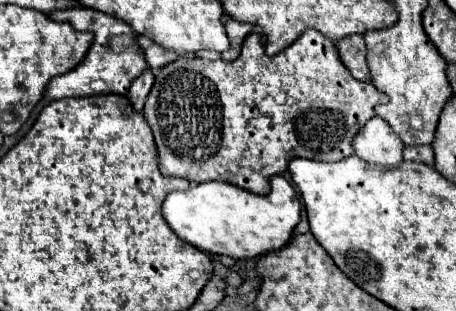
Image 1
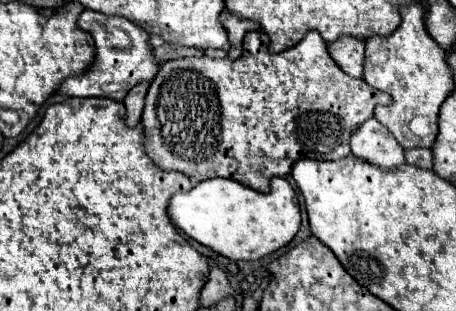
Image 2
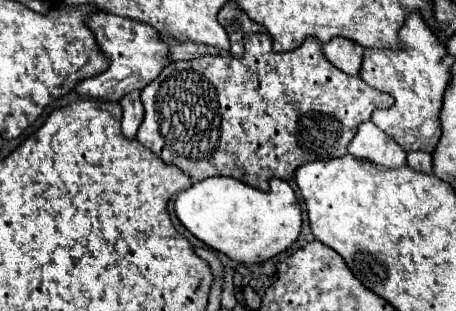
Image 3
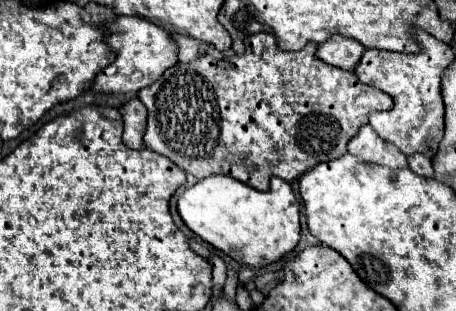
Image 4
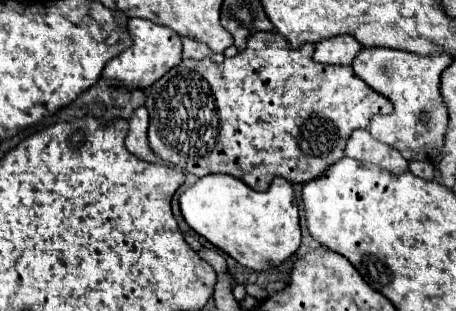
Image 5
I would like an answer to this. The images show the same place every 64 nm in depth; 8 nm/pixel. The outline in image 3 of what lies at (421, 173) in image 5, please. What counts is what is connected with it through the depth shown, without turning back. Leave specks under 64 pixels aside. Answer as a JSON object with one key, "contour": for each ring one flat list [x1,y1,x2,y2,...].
{"contour":[[408,152,408,166,416,172,432,174,432,156,428,152]]}

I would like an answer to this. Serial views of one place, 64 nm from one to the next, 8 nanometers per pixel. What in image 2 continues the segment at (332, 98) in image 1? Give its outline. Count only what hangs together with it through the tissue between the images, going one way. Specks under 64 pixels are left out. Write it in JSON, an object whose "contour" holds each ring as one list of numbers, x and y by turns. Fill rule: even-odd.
{"contour":[[248,32,244,36,244,52,238,60,202,56,162,64,144,100,144,146,162,170,182,172,196,182,216,176,232,178,254,190,268,192,270,178,290,174,294,162,302,158,340,160,348,156,350,138,358,126,372,118,376,106,390,102,390,94,342,72,328,56,328,44,318,32,308,32,302,42,280,54,268,52,268,38,262,32],[214,90,220,102,220,142,214,132]]}

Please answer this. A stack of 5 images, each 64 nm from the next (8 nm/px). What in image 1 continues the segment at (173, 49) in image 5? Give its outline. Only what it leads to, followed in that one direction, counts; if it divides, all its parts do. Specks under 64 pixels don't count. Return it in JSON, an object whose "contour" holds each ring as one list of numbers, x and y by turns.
{"contour":[[76,8,76,10,56,10,50,14,52,20,58,22,70,22,76,30,90,30,94,34,94,44,84,58,80,66,74,70,56,76,48,88,46,88,46,98,60,100,60,98,82,98,82,96,92,96,92,94,126,94,132,80,146,70,150,70,144,52,140,50,136,38,138,32,134,32,124,20,118,20,114,16,108,16,98,10,90,8]]}

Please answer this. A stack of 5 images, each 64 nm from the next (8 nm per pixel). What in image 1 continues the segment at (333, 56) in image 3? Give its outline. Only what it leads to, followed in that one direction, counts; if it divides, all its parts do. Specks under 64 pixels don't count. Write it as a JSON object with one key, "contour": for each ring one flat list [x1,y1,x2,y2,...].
{"contour":[[360,34,342,38,340,42,336,42,336,50,338,50,342,64,346,64,346,68,352,72,352,76,356,80,366,82,368,80,368,64,366,64,364,38]]}

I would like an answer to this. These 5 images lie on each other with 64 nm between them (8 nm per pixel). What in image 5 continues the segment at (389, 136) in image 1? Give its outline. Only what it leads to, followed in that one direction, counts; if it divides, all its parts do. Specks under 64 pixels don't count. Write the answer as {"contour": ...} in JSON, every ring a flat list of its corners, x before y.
{"contour":[[368,130,352,132,352,136,346,144,346,156,360,160,360,162,376,164,376,166,380,166,388,172,394,172,394,174,408,170,406,158,400,156,400,152,388,148,386,144,380,144,378,140,374,140]]}

